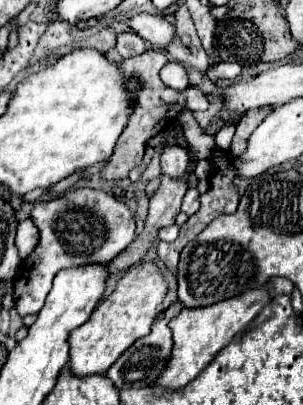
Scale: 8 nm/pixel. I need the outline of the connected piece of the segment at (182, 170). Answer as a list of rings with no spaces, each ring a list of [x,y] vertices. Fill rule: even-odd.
[[[166,146],[164,154],[162,154],[162,174],[170,176],[174,180],[180,180],[186,176],[190,158],[186,148],[180,146]]]

